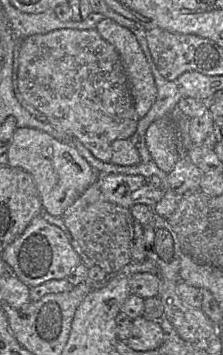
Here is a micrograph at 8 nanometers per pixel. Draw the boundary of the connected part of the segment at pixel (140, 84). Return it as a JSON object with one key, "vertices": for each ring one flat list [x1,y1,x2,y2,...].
{"vertices":[[109,18,96,25,97,32,117,50,127,76,135,112,144,117,157,97,153,73,135,35,127,28]]}

